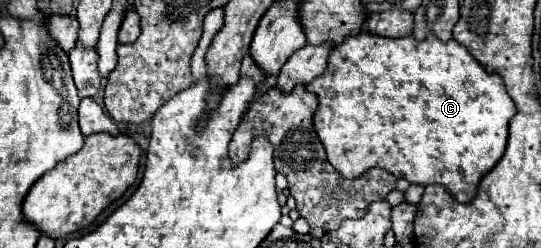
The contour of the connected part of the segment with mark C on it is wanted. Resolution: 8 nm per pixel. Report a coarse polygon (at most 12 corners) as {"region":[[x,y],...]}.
{"region":[[361,32],[305,86],[345,178],[457,202],[515,104],[457,40]]}

